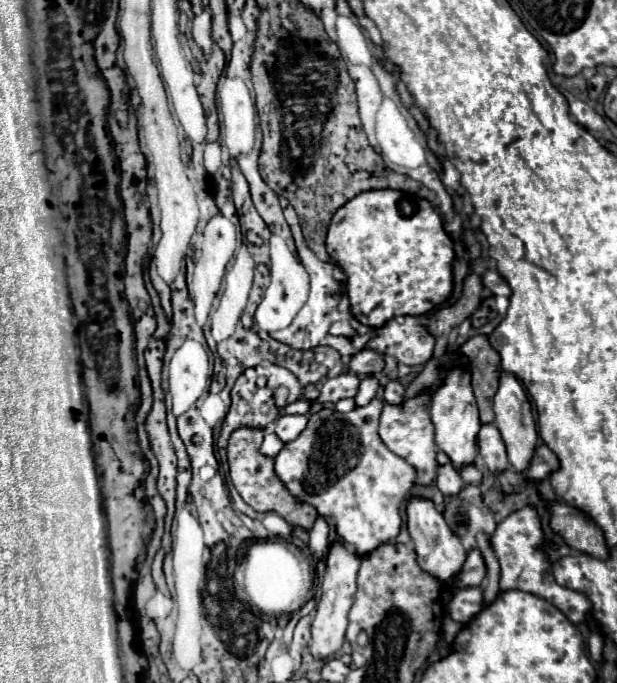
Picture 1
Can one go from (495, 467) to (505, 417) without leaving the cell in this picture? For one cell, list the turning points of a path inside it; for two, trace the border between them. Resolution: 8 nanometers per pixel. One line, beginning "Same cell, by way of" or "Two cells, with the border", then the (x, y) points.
Two cells, with the border (494, 422), (496, 424), (496, 427), (500, 430), (502, 439), (504, 440), (508, 461), (510, 462), (510, 467)

